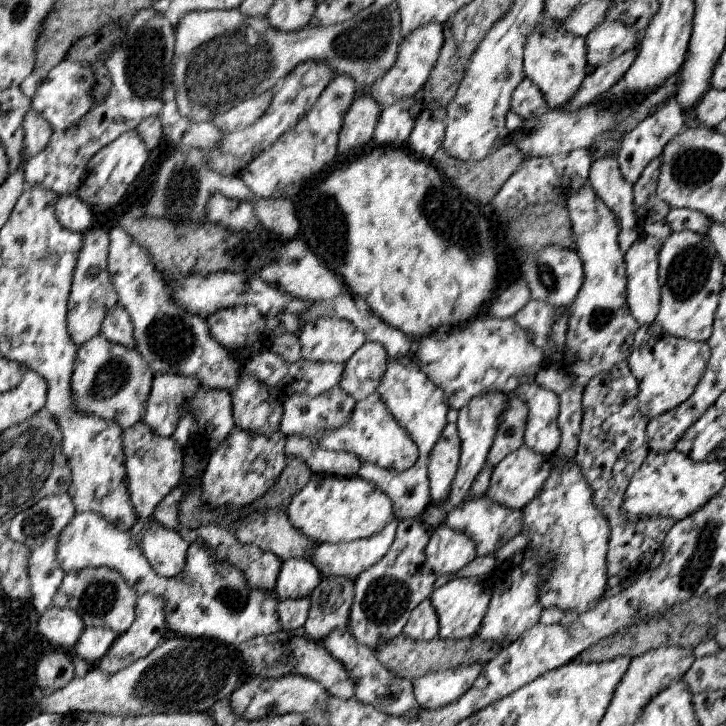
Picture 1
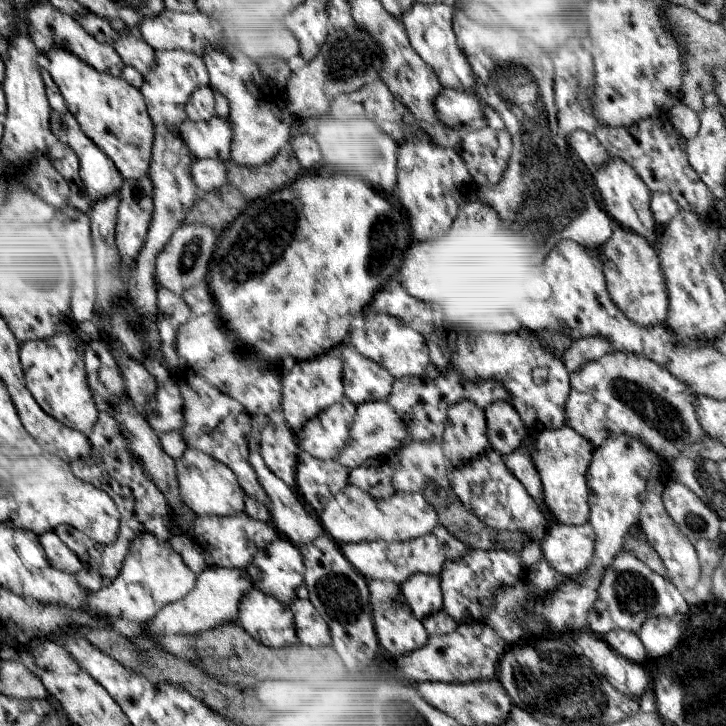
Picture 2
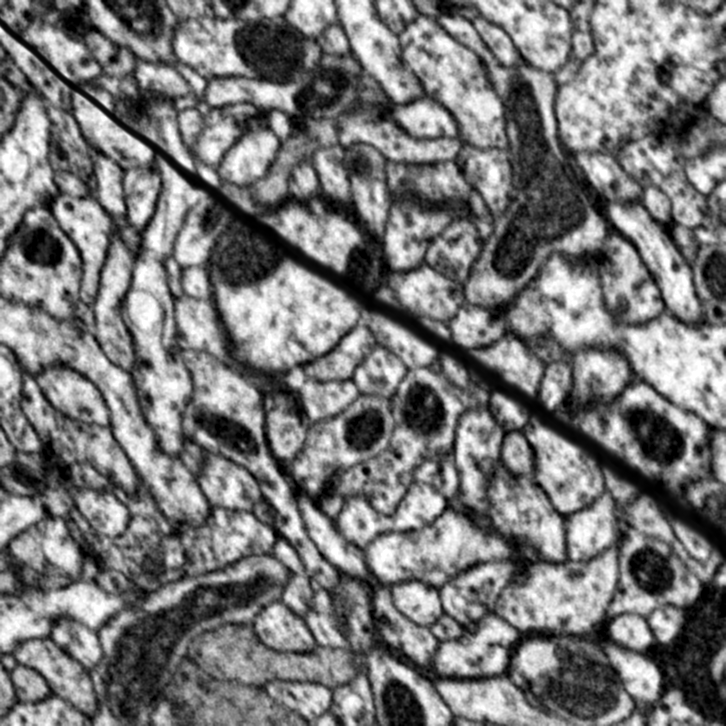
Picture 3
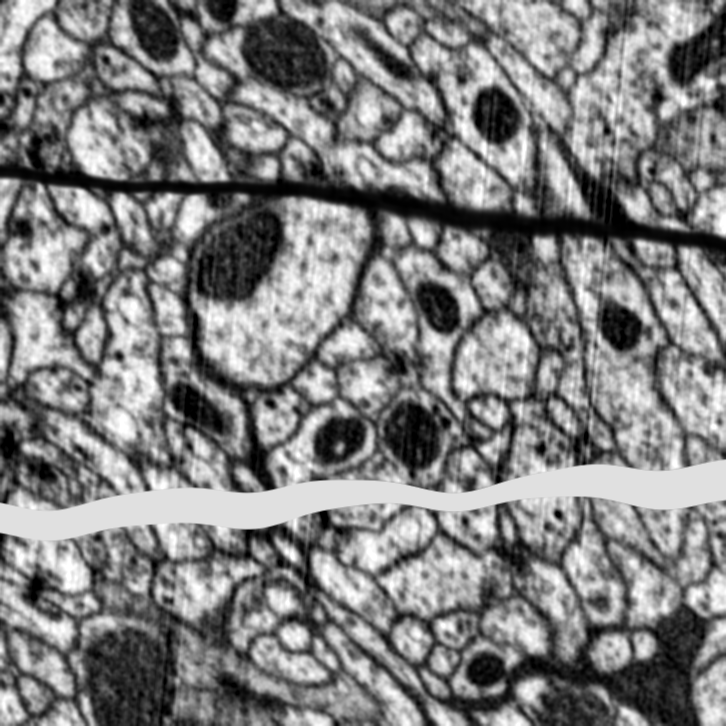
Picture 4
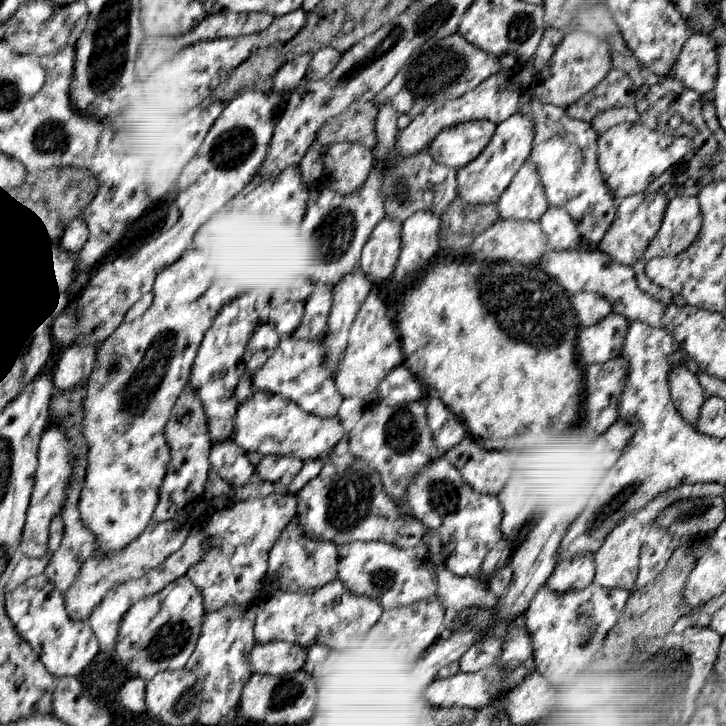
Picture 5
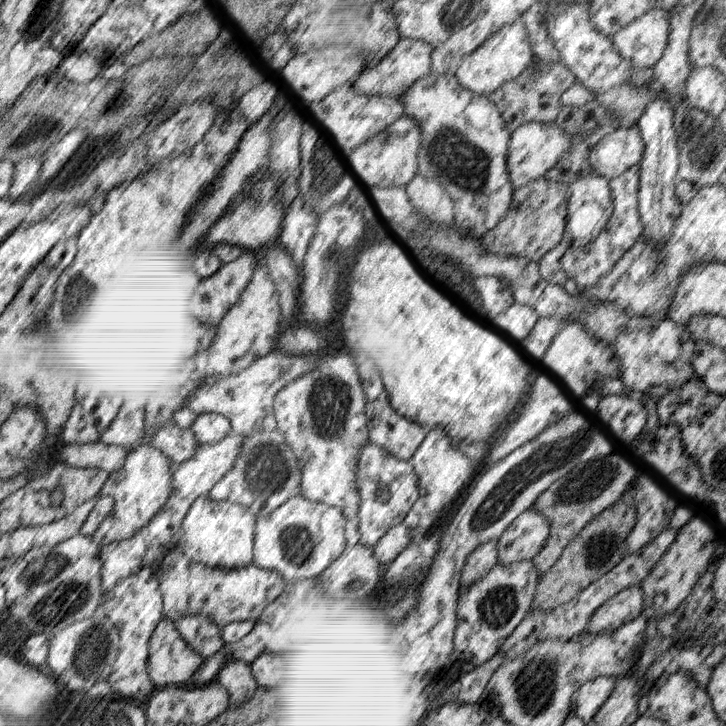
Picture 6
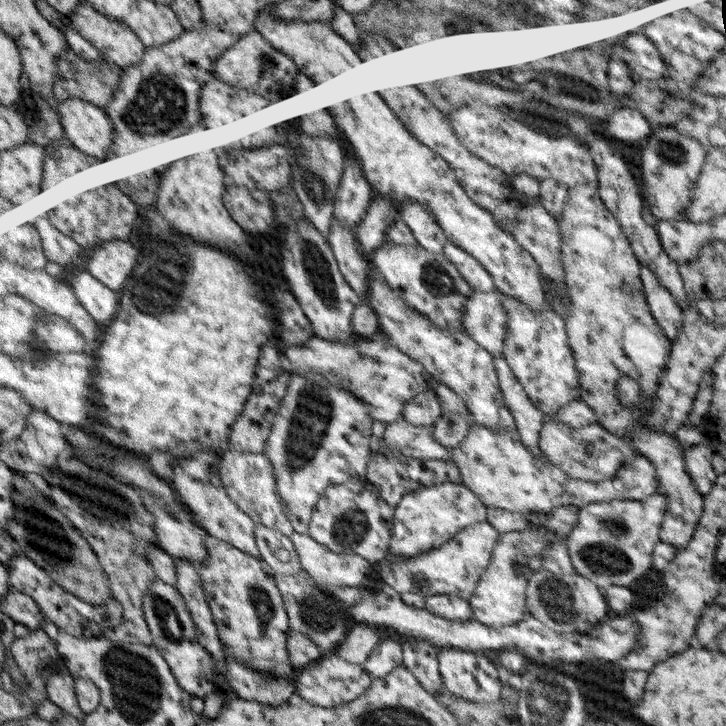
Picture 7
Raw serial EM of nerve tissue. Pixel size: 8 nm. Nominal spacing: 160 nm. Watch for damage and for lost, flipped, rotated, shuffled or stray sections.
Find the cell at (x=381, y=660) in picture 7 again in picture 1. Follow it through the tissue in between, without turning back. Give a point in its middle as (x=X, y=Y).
(x=299, y=578)

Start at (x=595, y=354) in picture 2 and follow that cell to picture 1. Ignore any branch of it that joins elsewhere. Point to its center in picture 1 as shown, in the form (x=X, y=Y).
(x=118, y=327)

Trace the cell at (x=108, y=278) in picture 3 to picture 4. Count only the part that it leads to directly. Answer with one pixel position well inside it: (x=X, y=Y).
(x=89, y=338)

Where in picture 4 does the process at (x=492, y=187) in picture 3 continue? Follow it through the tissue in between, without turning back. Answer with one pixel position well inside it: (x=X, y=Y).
(x=551, y=318)

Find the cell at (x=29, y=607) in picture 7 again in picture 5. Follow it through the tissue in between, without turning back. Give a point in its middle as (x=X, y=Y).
(x=658, y=690)

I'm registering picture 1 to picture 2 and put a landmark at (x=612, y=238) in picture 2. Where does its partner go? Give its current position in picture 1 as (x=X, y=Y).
(x=113, y=238)

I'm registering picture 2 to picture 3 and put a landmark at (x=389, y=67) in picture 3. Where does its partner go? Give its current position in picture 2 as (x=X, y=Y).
(x=394, y=60)

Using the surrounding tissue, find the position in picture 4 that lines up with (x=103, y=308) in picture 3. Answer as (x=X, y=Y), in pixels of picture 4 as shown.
(x=95, y=301)

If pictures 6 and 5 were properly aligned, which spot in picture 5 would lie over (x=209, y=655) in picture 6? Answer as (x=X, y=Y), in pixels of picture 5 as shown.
(x=309, y=694)

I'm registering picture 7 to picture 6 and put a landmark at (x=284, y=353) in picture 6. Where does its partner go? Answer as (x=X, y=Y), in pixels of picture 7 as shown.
(x=361, y=337)

